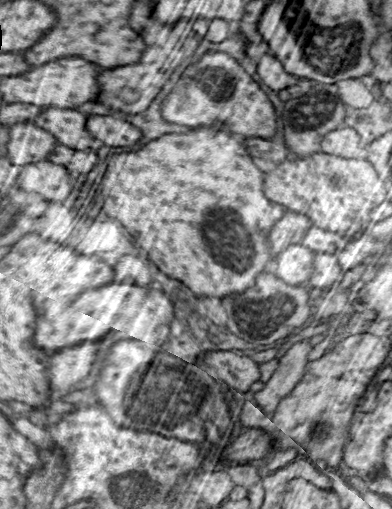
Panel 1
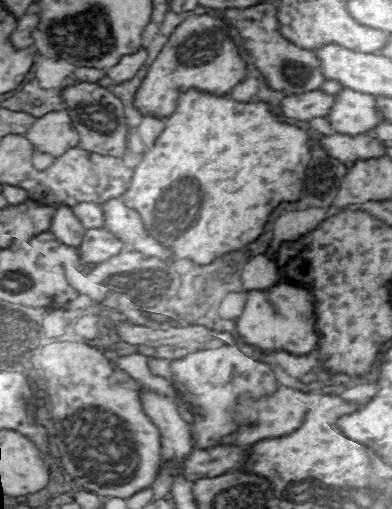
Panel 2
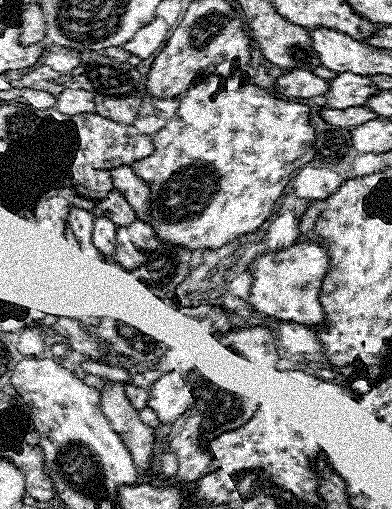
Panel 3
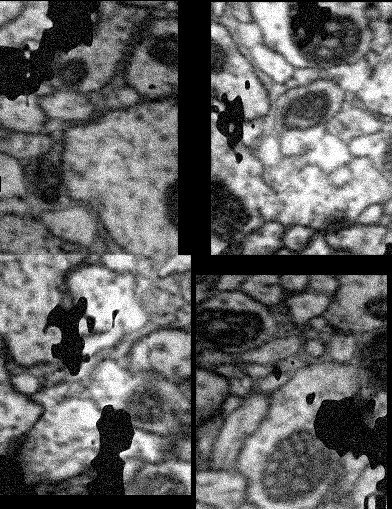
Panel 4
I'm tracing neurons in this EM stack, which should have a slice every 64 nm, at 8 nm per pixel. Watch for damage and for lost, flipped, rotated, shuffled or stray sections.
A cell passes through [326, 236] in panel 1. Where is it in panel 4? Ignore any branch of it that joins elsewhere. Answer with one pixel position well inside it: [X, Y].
[295, 237]

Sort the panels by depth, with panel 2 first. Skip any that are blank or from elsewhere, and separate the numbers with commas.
2, 4, 3, 1

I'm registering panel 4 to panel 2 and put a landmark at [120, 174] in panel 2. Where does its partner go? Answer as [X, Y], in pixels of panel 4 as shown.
[277, 175]

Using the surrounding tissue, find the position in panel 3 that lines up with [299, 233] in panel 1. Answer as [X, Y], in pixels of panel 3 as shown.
[112, 180]

